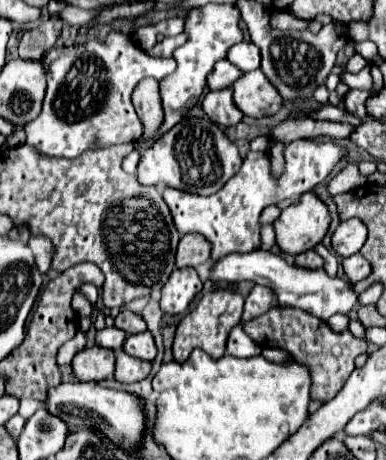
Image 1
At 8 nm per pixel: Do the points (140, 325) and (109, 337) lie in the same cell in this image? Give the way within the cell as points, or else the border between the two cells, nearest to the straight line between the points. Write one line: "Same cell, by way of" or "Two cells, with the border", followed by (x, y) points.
Two cells, with the border (114, 326), (116, 328), (120, 328), (120, 330), (124, 330), (124, 332), (126, 332), (127, 335)

